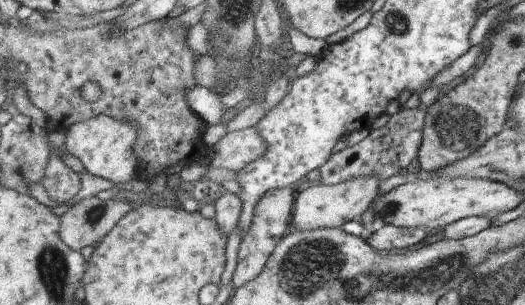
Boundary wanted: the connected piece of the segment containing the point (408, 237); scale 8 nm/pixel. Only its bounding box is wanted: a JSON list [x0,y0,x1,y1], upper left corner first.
[367,223,430,252]

